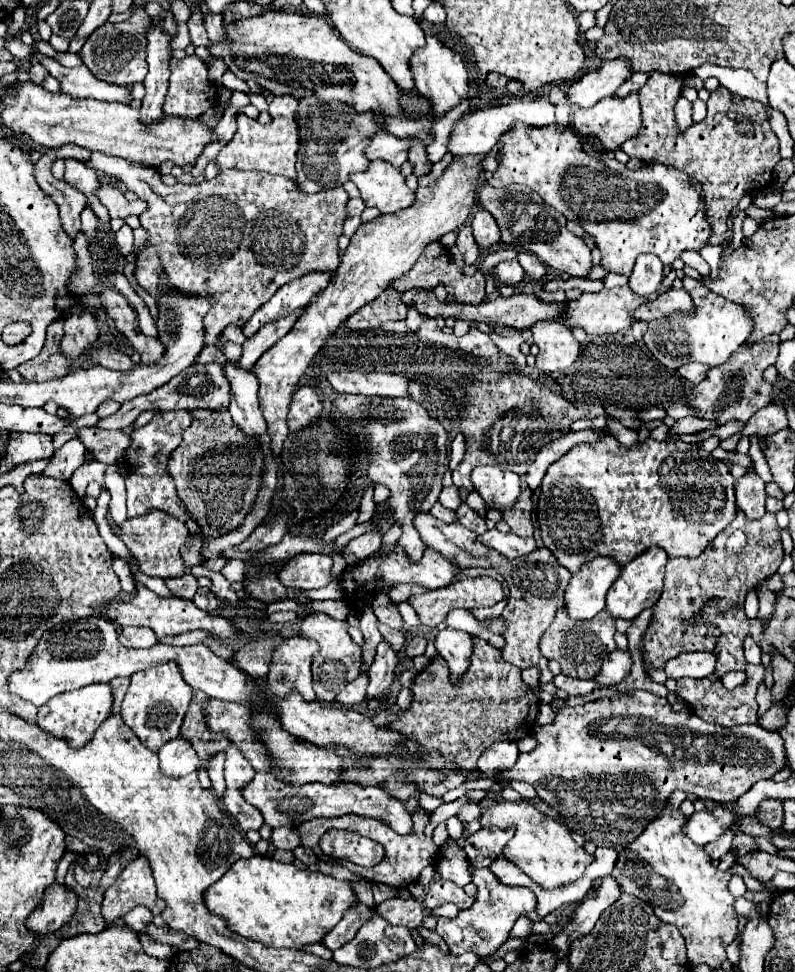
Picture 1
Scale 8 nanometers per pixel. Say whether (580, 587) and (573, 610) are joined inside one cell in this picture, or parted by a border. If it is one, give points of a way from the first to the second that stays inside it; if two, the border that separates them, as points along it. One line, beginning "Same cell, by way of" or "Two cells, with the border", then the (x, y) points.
Same cell, by way of (578, 599)

